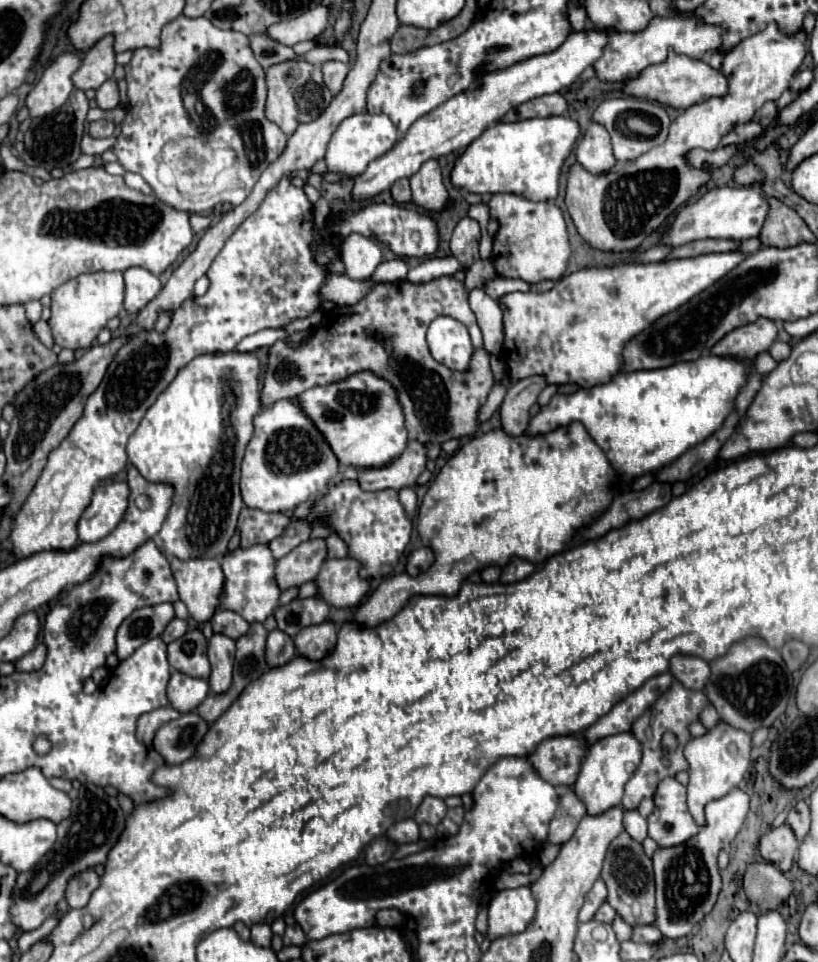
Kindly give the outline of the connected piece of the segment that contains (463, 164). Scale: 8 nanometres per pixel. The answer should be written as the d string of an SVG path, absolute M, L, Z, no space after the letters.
M535 117L515 123L499 121L487 127L487 131L455 159L451 183L479 195L515 193L531 201L555 199L559 193L561 165L577 139L579 125L569 117Z

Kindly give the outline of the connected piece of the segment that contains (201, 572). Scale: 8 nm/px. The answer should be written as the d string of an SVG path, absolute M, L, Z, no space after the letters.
M169 559L171 563L171 575L177 583L179 589L179 599L187 605L191 617L199 623L205 623L213 617L215 607L219 603L219 595L221 595L221 587L223 587L223 571L219 571L219 561L217 559Z

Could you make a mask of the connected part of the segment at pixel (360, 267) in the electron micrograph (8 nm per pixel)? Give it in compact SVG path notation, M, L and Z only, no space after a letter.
M349 235L343 245L343 263L345 263L345 275L349 279L359 279L365 281L367 277L373 275L375 267L383 261L381 247L373 239L367 239L363 235Z

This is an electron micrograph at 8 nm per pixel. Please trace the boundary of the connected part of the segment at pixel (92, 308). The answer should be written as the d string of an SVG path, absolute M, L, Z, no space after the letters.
M95 271L83 273L75 279L65 281L51 293L51 319L49 325L53 329L55 343L67 349L87 349L97 339L97 333L107 325L109 319L117 317L123 307L125 283L119 271Z

